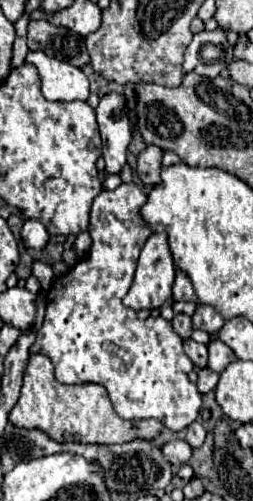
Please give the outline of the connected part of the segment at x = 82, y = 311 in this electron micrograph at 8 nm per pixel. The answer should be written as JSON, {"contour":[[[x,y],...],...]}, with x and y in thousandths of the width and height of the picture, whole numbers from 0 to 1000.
{"contour":[[[482,365],[466,377],[451,377],[451,381],[403,381],[403,385],[372,397],[364,421],[356,421],[356,453],[348,453],[348,465],[356,465],[356,473],[364,473],[356,509],[348,509],[340,517],[308,521],[253,553],[237,553],[237,557],[206,569],[206,577],[198,577],[198,585],[190,585],[190,593],[182,593],[182,633],[174,633],[174,645],[166,645],[150,669],[142,669],[142,681],[134,681],[126,697],[119,697],[119,705],[166,705],[166,709],[198,713],[198,721],[206,721],[206,729],[213,729],[221,756],[229,756],[237,764],[395,764],[395,768],[411,768],[419,780],[427,780],[427,788],[435,788],[435,800],[443,800],[458,824],[466,824],[482,836],[625,836],[625,840],[640,840],[640,848],[648,848],[656,856],[672,856],[672,860],[719,860],[719,856],[735,856],[735,852],[783,832],[791,812],[798,812],[798,792],[791,792],[775,768],[751,764],[751,756],[743,756],[743,745],[767,737],[767,725],[727,709],[727,701],[719,701],[719,677],[688,665],[672,641],[656,641],[656,637],[640,637],[640,633],[585,633],[577,641],[553,641],[522,617],[506,617],[506,613],[482,609],[482,593],[506,585],[506,577],[514,577],[514,569],[522,569],[522,545],[538,541],[538,521],[545,521],[553,497],[569,493],[569,481],[601,469],[593,449],[561,437],[561,425],[553,425],[553,417],[561,417],[561,409],[569,409],[577,401],[585,401],[585,389],[577,389],[538,365]]]}

